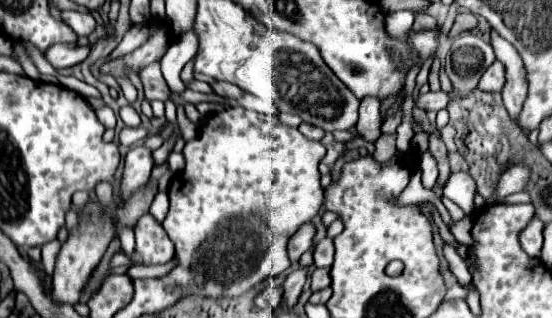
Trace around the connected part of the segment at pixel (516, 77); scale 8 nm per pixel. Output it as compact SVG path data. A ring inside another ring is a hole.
M491 28L491 46L495 50L497 60L501 60L505 66L505 86L503 86L501 98L503 98L503 104L505 104L509 116L513 118L523 108L523 102L527 96L527 84L525 84L525 76L523 76L525 68L523 68L519 54L515 52L515 48L505 38L501 38L499 32L493 28Z

